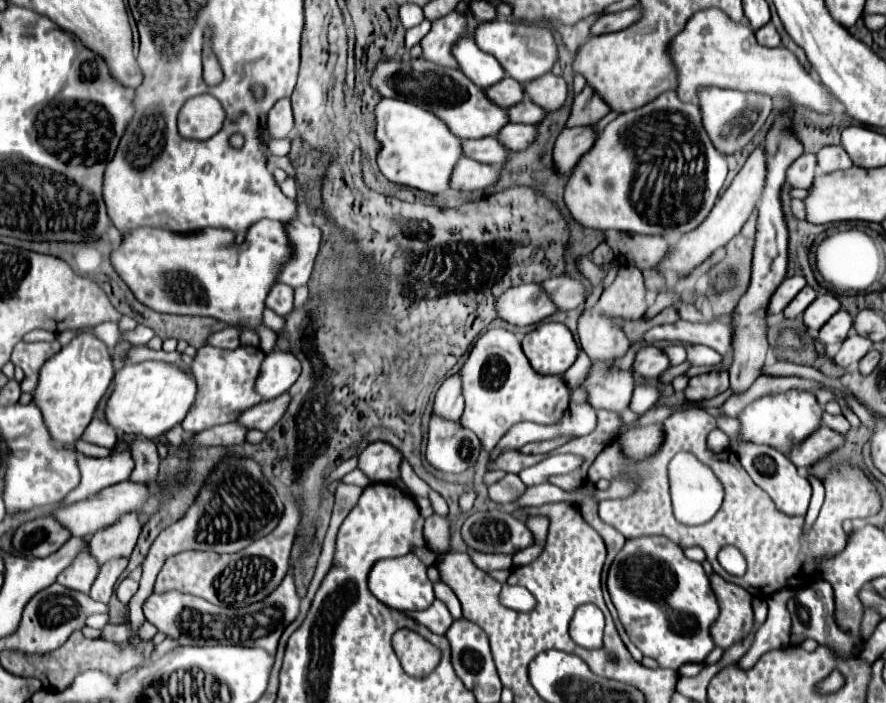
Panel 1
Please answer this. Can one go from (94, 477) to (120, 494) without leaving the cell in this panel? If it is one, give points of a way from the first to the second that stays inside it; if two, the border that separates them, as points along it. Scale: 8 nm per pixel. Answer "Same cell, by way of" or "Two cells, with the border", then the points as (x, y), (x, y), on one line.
Two cells, with the border (60, 506), (80, 503), (82, 500), (103, 491), (104, 488), (112, 487), (129, 479)

